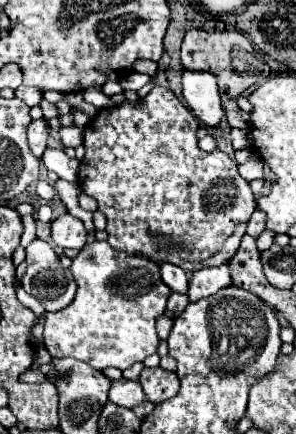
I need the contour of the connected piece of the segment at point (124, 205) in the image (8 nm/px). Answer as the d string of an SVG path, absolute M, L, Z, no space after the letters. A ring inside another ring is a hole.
M156 85L140 103L124 103L108 109L100 109L84 129L86 155L80 163L78 185L80 189L98 201L98 209L106 215L108 243L126 253L150 257L164 263L168 249L172 249L172 265L186 271L198 271L202 267L216 267L228 263L240 247L240 239L246 233L256 199L254 193L238 173L236 161L232 161L220 149L204 153L198 147L196 131L198 121L184 107L178 97Z

